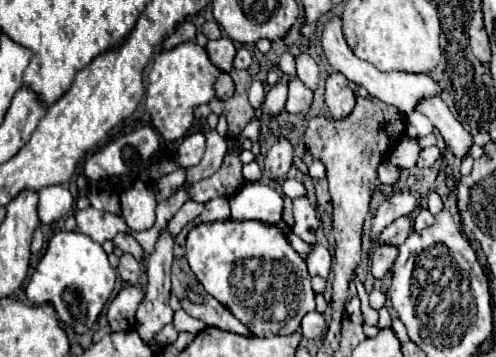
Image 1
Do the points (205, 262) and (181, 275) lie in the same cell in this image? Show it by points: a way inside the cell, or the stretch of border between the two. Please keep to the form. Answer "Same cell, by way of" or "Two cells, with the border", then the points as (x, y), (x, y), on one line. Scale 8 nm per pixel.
Two cells, with the border (186, 242), (185, 257), (191, 271), (201, 282), (205, 291), (227, 307), (249, 329)

